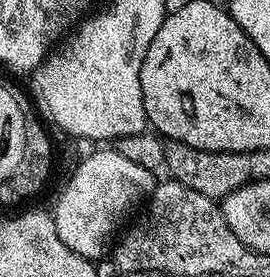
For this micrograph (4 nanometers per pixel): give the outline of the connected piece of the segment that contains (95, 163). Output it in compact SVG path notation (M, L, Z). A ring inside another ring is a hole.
M113 147L98 148L95 155L80 159L76 164L77 170L66 183L65 190L58 195L57 206L51 209L51 216L59 239L63 239L75 255L90 259L104 258L110 252L119 230L126 224L125 216L132 211L133 204L141 200L144 202L152 194L155 173L133 163Z

